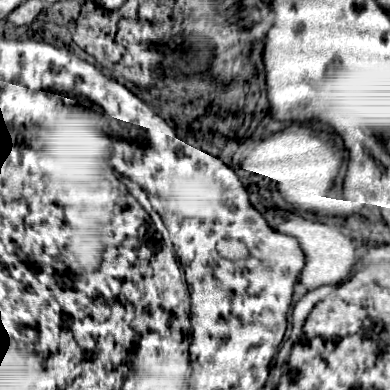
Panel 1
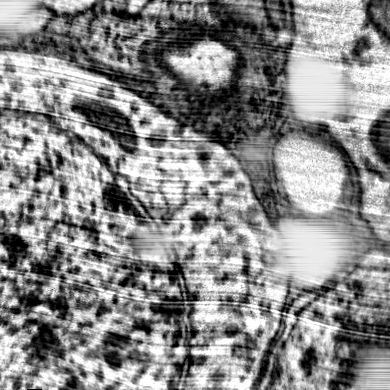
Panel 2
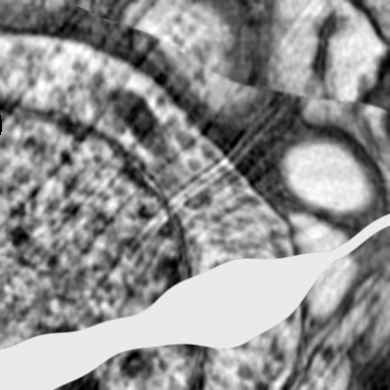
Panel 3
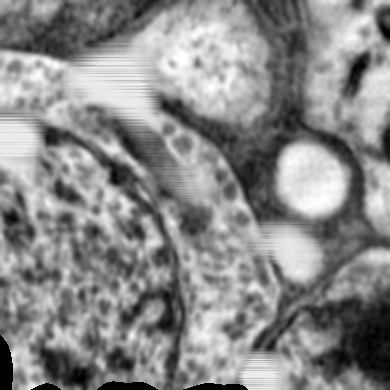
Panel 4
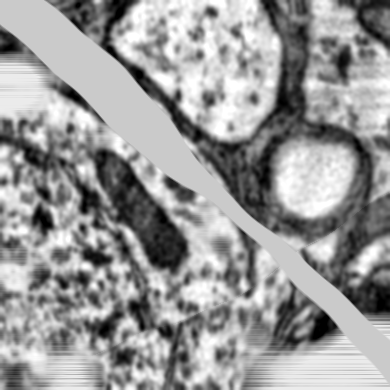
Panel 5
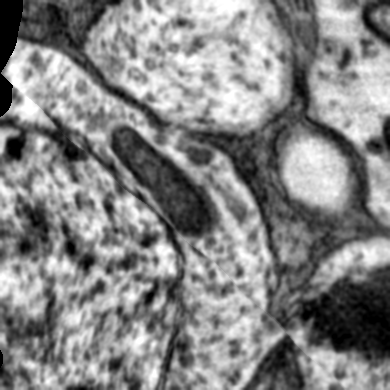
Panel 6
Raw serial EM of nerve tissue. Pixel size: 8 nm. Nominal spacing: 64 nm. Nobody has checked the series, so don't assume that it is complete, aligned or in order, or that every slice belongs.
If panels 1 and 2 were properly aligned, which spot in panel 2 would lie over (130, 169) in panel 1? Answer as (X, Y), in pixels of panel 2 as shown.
(111, 157)

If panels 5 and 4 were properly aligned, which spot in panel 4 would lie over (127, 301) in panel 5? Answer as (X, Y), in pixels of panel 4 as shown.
(157, 278)

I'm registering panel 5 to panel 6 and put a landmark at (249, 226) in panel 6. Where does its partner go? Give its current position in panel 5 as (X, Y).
(230, 257)

